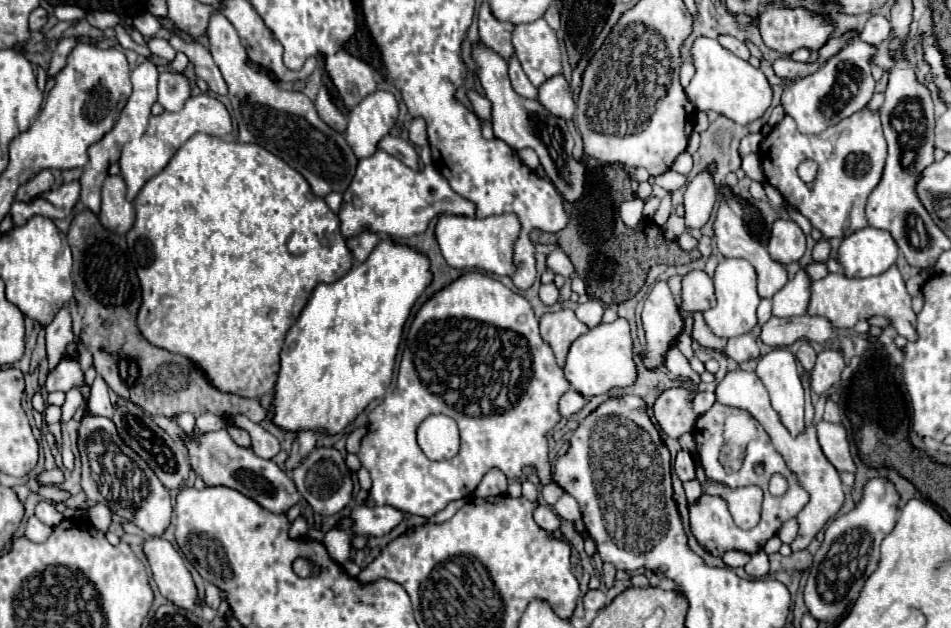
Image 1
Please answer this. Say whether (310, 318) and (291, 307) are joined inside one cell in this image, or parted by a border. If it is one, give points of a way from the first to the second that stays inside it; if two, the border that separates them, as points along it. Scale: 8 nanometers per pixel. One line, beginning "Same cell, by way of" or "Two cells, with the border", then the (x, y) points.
Two cells, with the border (280, 364), (279, 355), (287, 333), (300, 317), (316, 286), (321, 283), (335, 282), (342, 276), (345, 276)

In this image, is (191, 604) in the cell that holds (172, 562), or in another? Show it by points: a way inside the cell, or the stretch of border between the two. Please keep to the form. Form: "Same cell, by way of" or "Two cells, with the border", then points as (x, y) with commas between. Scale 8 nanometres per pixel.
Same cell, by way of (183, 581)

